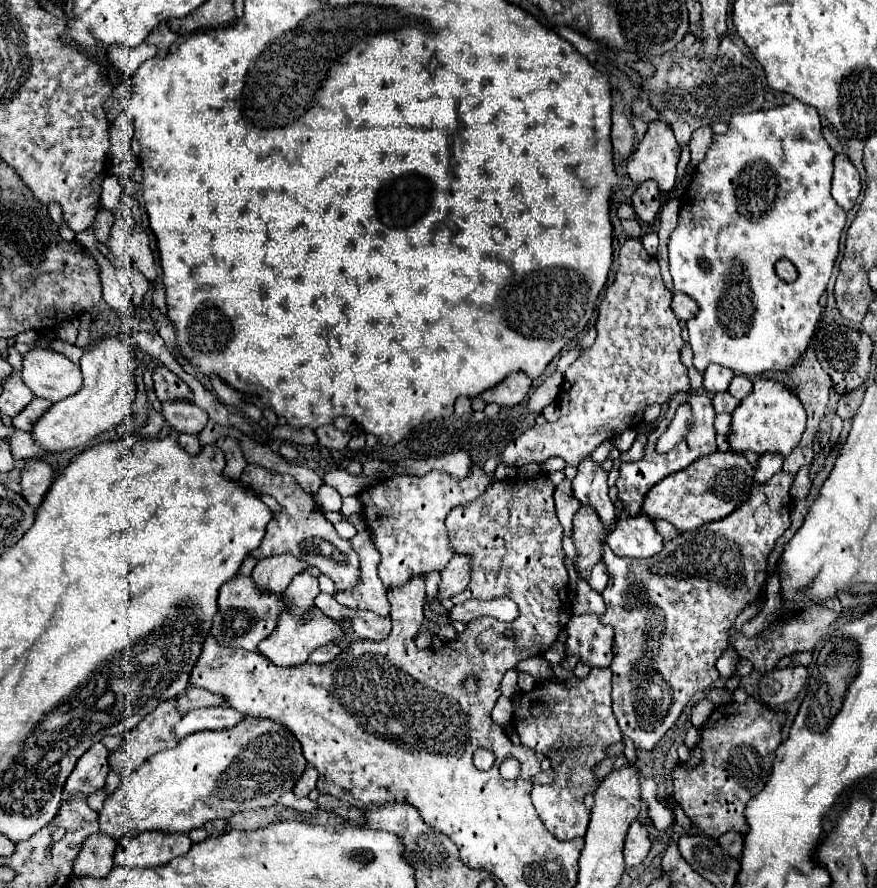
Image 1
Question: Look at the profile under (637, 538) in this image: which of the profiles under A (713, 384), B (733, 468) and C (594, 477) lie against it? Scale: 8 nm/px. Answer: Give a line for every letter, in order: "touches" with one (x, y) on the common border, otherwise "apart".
A: apart
B: touches (648, 516)
C: touches (614, 527)

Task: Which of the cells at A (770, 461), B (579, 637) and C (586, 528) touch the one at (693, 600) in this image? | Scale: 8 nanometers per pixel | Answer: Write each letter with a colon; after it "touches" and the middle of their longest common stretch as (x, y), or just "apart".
A: touches (767, 480)
B: touches (612, 639)
C: touches (602, 550)

